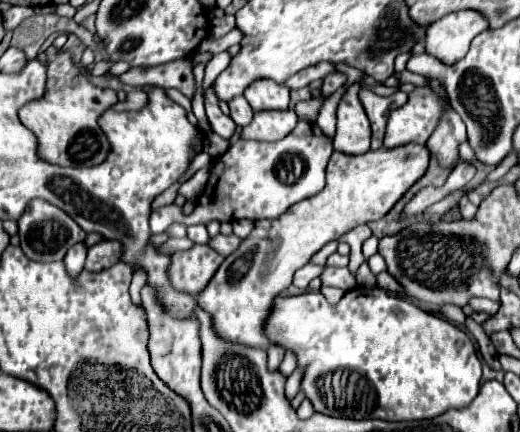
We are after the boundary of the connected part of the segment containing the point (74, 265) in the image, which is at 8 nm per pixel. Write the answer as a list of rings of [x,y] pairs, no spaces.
[[[80,242],[80,244],[72,246],[64,256],[64,266],[72,280],[76,280],[78,274],[84,270],[84,254],[86,254],[86,246]]]

